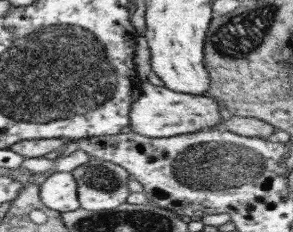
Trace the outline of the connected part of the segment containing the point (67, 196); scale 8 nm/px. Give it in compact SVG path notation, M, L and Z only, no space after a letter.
M53 172L38 186L41 203L60 214L80 207L76 181L70 172Z

